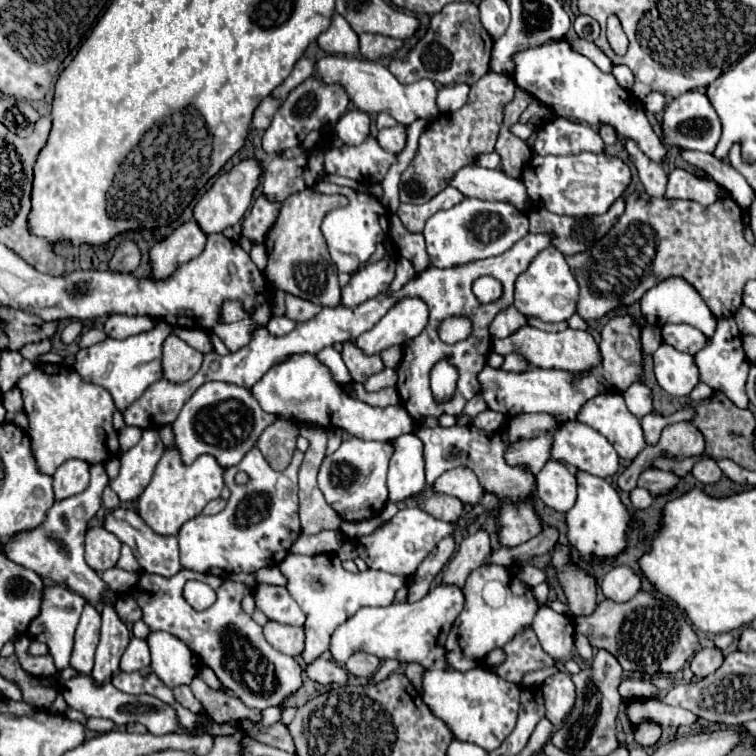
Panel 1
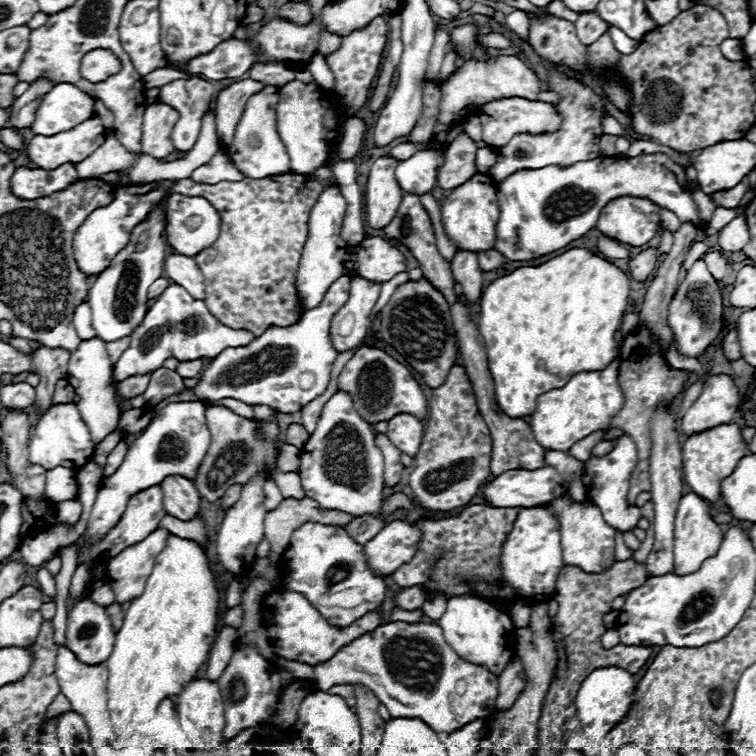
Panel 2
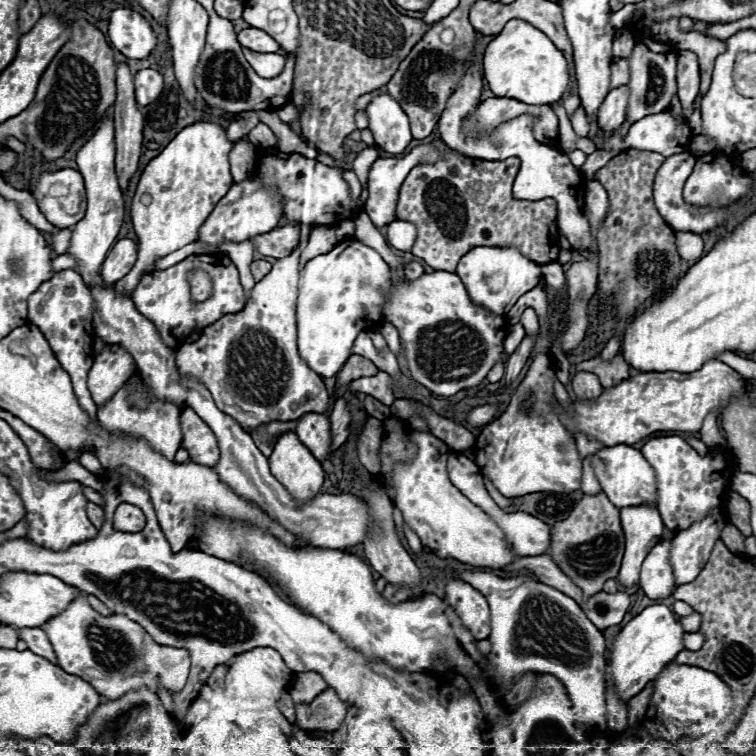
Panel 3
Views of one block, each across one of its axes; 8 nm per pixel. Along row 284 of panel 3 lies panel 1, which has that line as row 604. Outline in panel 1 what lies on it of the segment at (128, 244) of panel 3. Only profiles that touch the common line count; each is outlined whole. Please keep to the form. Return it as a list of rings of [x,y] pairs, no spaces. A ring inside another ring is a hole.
[[[106,604],[102,610],[102,636],[96,648],[96,662],[90,672],[90,678],[102,686],[112,680],[118,672],[120,658],[130,642],[130,630],[124,622],[120,622],[112,604]]]

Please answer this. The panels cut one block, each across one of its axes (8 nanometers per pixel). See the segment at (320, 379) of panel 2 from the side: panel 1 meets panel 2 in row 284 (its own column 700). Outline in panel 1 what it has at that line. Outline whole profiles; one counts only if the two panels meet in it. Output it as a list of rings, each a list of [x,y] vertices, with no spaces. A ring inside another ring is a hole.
[[[664,324],[662,338],[670,346],[674,346],[676,350],[686,352],[686,354],[700,352],[708,342],[708,338],[698,328],[694,328],[690,324]]]

